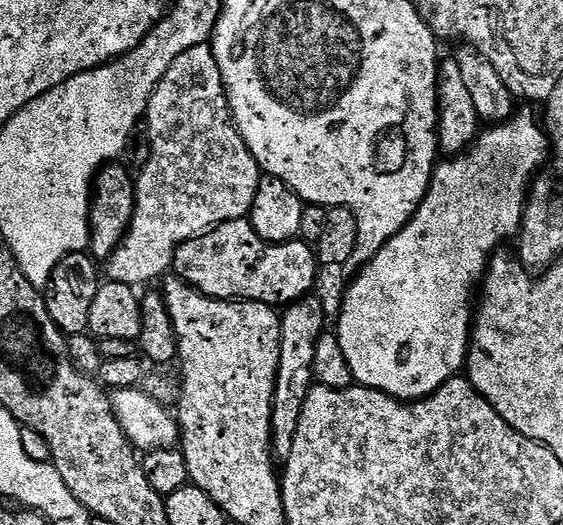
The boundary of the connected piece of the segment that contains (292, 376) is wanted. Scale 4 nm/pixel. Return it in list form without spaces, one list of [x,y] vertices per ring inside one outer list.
[[[315,296],[300,298],[282,311],[279,319],[279,367],[275,381],[275,395],[271,409],[271,453],[276,459],[286,460],[293,452],[293,436],[297,436],[297,423],[301,420],[301,408],[309,396],[315,381],[315,357],[319,337],[328,329],[327,314]]]

